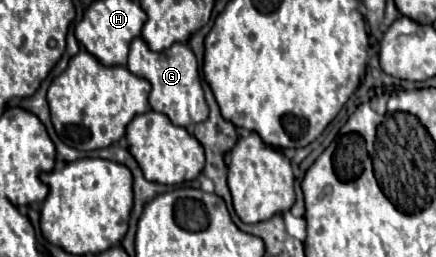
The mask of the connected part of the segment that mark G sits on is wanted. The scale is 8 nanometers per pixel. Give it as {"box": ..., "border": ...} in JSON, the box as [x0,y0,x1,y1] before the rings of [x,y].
{"box":[127,38,209,128],"border":[[[135,38],[135,42],[131,42],[127,68],[133,74],[149,80],[149,84],[151,84],[151,94],[149,94],[151,108],[155,112],[167,114],[175,126],[187,128],[187,126],[199,124],[207,118],[209,108],[207,108],[203,88],[201,88],[201,80],[199,80],[197,58],[187,44],[175,44],[163,52],[153,52],[145,44],[143,38]]]}

